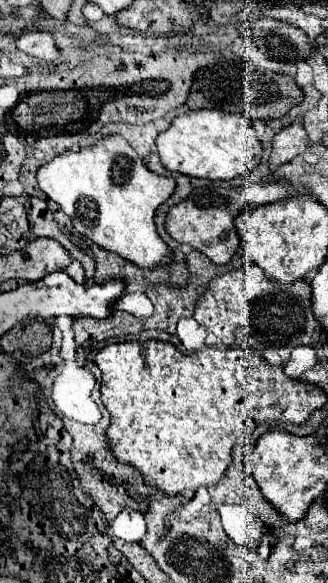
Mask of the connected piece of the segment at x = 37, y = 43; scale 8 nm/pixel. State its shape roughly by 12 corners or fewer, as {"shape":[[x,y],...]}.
{"shape":[[24,31],[16,45],[32,57],[54,61],[60,55],[52,35]]}

